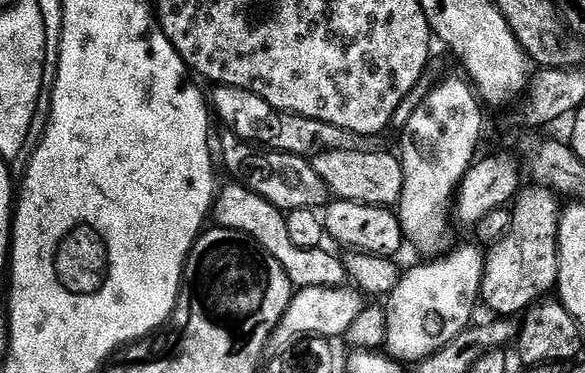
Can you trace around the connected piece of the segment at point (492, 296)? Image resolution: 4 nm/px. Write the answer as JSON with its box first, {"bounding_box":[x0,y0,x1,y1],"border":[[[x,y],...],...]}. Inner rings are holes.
{"bounding_box":[480,188,562,316],"border":[[[547,188],[535,189],[525,189],[519,195],[515,203],[516,215],[512,218],[512,231],[486,254],[480,298],[483,305],[485,302],[496,316],[523,315],[548,296],[543,294],[548,294],[551,290],[553,293],[557,289],[562,210],[559,205],[556,207],[557,199],[553,191]]]}

